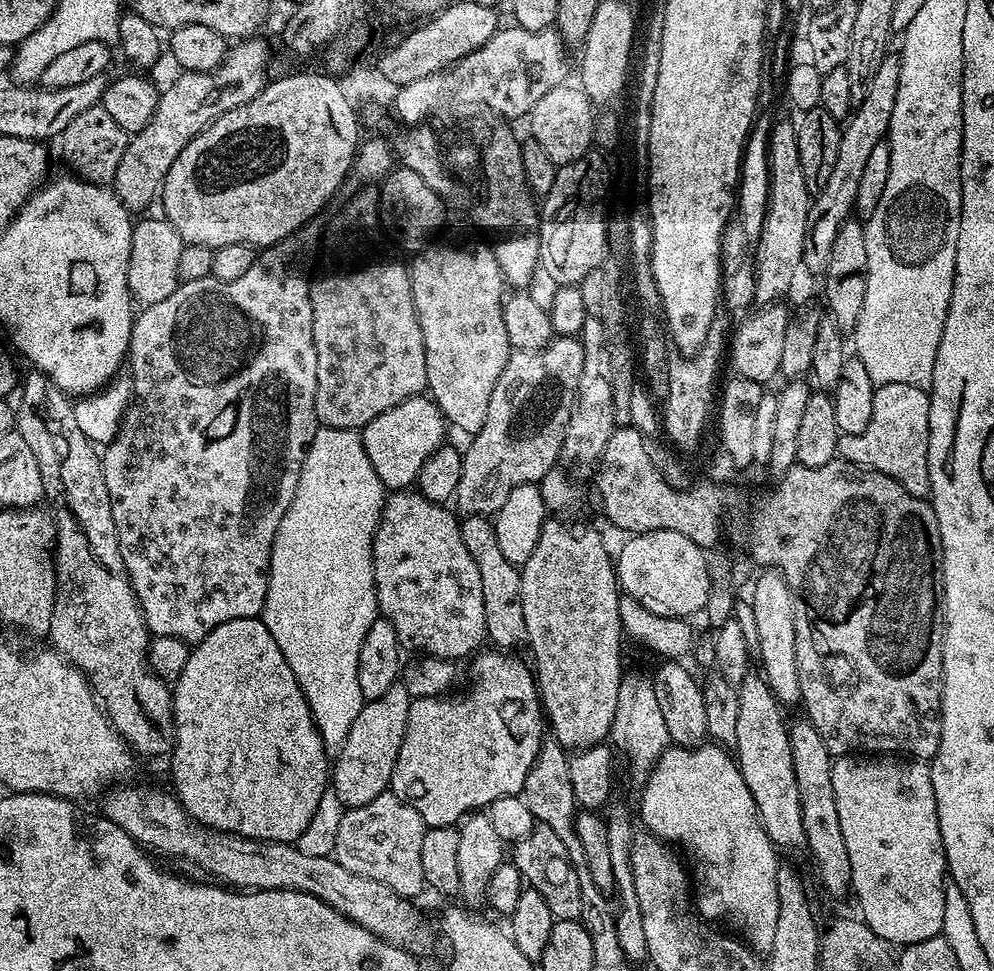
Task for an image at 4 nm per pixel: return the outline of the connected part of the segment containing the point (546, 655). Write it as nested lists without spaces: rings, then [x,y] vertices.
[[[548,518],[544,521],[544,529],[538,538],[538,546],[534,546],[534,554],[526,558],[526,562],[520,568],[520,601],[522,602],[522,618],[524,619],[524,634],[527,647],[532,647],[532,660],[536,687],[540,689],[540,699],[546,717],[547,727],[551,735],[565,750],[583,750],[592,748],[596,744],[603,744],[609,739],[614,722],[614,709],[618,707],[618,686],[622,675],[620,668],[620,640],[622,641],[622,629],[620,627],[620,597],[622,591],[616,579],[616,570],[613,557],[608,557],[608,548],[600,537],[596,528],[576,520],[573,524],[567,524],[564,518]]]

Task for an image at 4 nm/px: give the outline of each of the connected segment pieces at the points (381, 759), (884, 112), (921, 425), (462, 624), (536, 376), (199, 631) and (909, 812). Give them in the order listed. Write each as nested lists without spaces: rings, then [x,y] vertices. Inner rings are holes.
[[[397,682],[382,698],[367,701],[358,718],[354,718],[354,726],[350,726],[346,742],[335,753],[330,768],[331,791],[345,809],[366,806],[366,802],[374,802],[378,794],[389,791],[413,699],[406,686]]]
[[[889,54],[881,58],[878,70],[874,70],[874,78],[870,78],[864,95],[859,97],[854,111],[843,125],[840,141],[838,142],[838,158],[834,162],[834,171],[826,186],[815,193],[812,209],[808,215],[808,237],[804,243],[805,269],[809,268],[817,274],[823,273],[828,267],[830,250],[834,250],[834,238],[838,238],[838,230],[842,222],[853,215],[858,194],[858,182],[862,182],[862,173],[866,161],[874,146],[885,143],[890,114],[894,114],[894,98],[898,98],[898,70],[900,69],[899,55]]]
[[[906,382],[881,384],[874,394],[874,414],[862,434],[841,435],[836,447],[837,457],[847,464],[869,468],[894,478],[902,487],[925,499],[931,493],[928,469],[928,443],[930,442],[930,396],[918,386],[906,386]]]
[[[419,490],[393,491],[385,499],[376,536],[372,539],[372,565],[376,607],[379,615],[394,626],[401,649],[408,651],[409,648],[412,654],[460,662],[463,656],[471,657],[481,647],[480,643],[485,643],[486,610],[482,607],[482,577],[478,575],[478,566],[474,566],[474,558],[470,558],[470,550],[466,550],[466,542],[462,542],[460,520],[451,507],[426,499]]]
[[[556,336],[545,348],[516,350],[508,357],[506,370],[502,370],[502,378],[498,378],[494,394],[490,394],[486,422],[482,422],[482,430],[471,437],[472,445],[468,449],[465,447],[462,452],[462,478],[458,478],[454,504],[465,517],[495,517],[502,502],[510,498],[510,490],[523,484],[539,485],[545,474],[557,467],[564,450],[566,426],[570,422],[570,414],[576,401],[583,365],[584,345],[574,336]]]
[[[309,222],[303,228],[299,228],[297,232],[293,232],[291,236],[287,236],[285,240],[280,240],[277,244],[271,244],[270,247],[263,249],[257,255],[254,266],[250,266],[250,270],[246,270],[246,274],[242,274],[242,278],[238,278],[234,282],[222,282],[221,280],[215,280],[210,275],[198,282],[183,282],[174,290],[174,294],[170,294],[170,298],[162,298],[162,302],[154,302],[153,304],[141,307],[135,313],[132,321],[132,337],[128,343],[128,355],[126,357],[127,367],[129,369],[132,367],[132,373],[130,373],[132,398],[128,409],[124,411],[120,429],[116,431],[116,436],[103,449],[102,459],[104,462],[104,477],[106,478],[106,494],[110,494],[110,506],[112,507],[114,526],[118,530],[118,542],[122,550],[122,562],[126,566],[128,577],[132,583],[132,589],[138,598],[140,609],[144,615],[144,621],[152,636],[178,638],[179,640],[184,640],[190,646],[195,646],[199,640],[206,638],[206,634],[210,634],[210,630],[214,630],[222,622],[230,622],[238,618],[250,618],[251,616],[259,617],[264,611],[266,590],[268,589],[268,567],[270,566],[270,558],[272,557],[274,538],[278,534],[278,526],[282,522],[282,514],[286,514],[290,502],[294,502],[294,494],[298,490],[298,478],[304,465],[304,456],[308,452],[308,447],[312,445],[312,439],[315,438],[318,427],[316,407],[314,406],[316,379],[318,378],[318,354],[314,350],[314,338],[312,337],[312,303],[310,302],[310,290],[312,286],[310,283],[310,271],[308,272],[308,263],[312,260],[312,251],[315,250],[316,243],[319,240],[321,243],[322,228],[320,232],[320,228],[316,225],[316,222]]]
[[[853,754],[850,756],[837,756],[832,761],[832,781],[834,782],[834,802],[838,802],[838,823],[842,826],[842,838],[846,838],[846,854],[850,854],[850,874],[852,875],[851,891],[856,892],[856,904],[860,907],[859,915],[864,924],[879,940],[884,941],[889,946],[907,946],[914,942],[926,942],[926,938],[934,938],[942,933],[942,914],[946,910],[946,898],[944,897],[944,885],[946,883],[946,865],[944,863],[944,847],[942,846],[942,834],[938,826],[938,806],[934,798],[934,782],[932,781],[932,769],[925,761],[915,758],[869,758],[864,754]]]

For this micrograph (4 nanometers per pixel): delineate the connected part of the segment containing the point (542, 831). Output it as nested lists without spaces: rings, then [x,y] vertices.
[[[536,826],[528,836],[514,844],[510,852],[510,860],[524,877],[527,887],[538,890],[538,894],[542,894],[546,906],[550,906],[550,914],[553,918],[556,920],[580,919],[582,890],[578,890],[576,867],[568,861],[566,846],[562,846],[562,838],[558,838],[554,830]]]

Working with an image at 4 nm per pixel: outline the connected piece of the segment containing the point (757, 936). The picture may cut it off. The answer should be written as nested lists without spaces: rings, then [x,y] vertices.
[[[705,742],[693,749],[669,746],[656,759],[652,771],[643,781],[644,793],[640,796],[638,820],[660,840],[677,840],[681,848],[679,851],[686,860],[688,855],[696,911],[709,922],[725,920],[729,924],[727,927],[738,934],[753,952],[766,954],[774,946],[774,933],[778,931],[778,849],[762,826],[754,798],[740,773],[740,765],[724,752],[727,751],[715,742]]]

